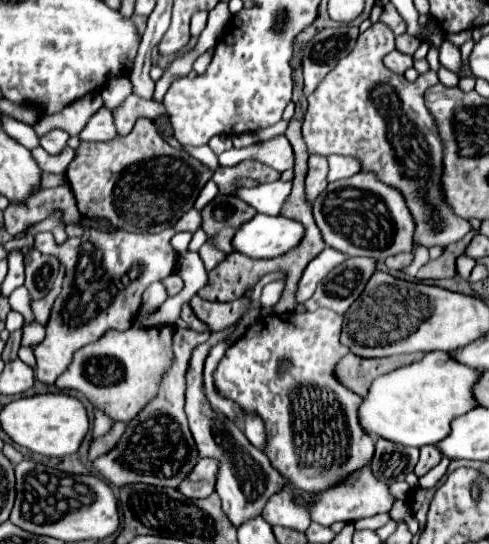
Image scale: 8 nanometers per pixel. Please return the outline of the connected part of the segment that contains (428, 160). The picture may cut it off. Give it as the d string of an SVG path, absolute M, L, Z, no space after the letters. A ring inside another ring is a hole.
M375 22L361 32L351 54L339 60L307 98L309 108L303 120L303 138L309 154L353 156L361 162L363 170L373 170L381 182L401 190L417 224L415 240L421 246L449 246L451 242L459 242L471 226L467 220L453 216L441 192L443 144L423 100L425 90L437 84L439 78L429 70L415 82L407 82L403 74L395 74L383 64L385 54L393 50L395 34L383 22Z

